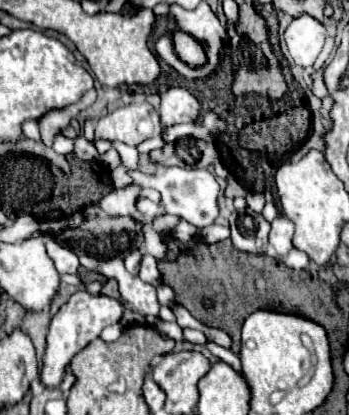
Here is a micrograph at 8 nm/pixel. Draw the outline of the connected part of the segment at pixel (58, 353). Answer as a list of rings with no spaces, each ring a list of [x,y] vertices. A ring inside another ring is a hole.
[[[79,289],[75,291],[69,301],[53,315],[51,325],[49,325],[49,335],[47,335],[47,347],[45,347],[45,355],[43,355],[43,369],[41,369],[41,383],[49,389],[59,387],[65,367],[69,365],[71,357],[75,353],[79,353],[83,349],[83,345],[89,343],[89,339],[97,339],[99,333],[117,323],[123,315],[123,307],[117,299],[107,297],[107,295],[91,295],[87,289]],[[83,315],[85,315],[85,335],[83,335]]]

